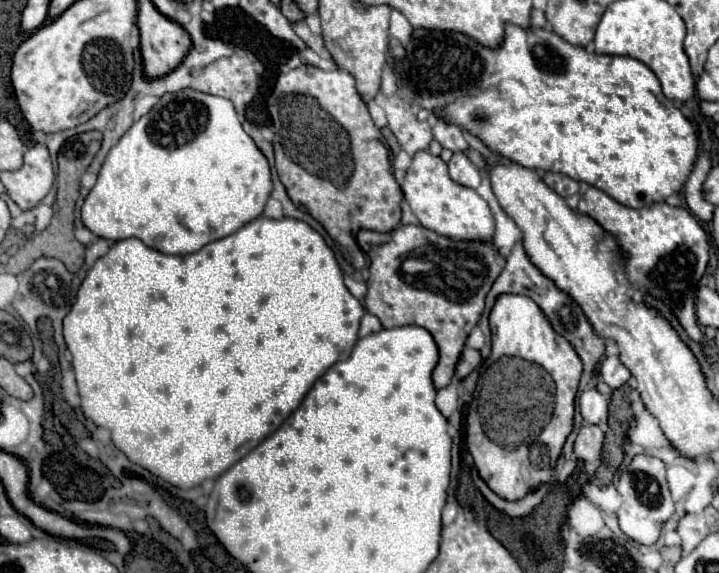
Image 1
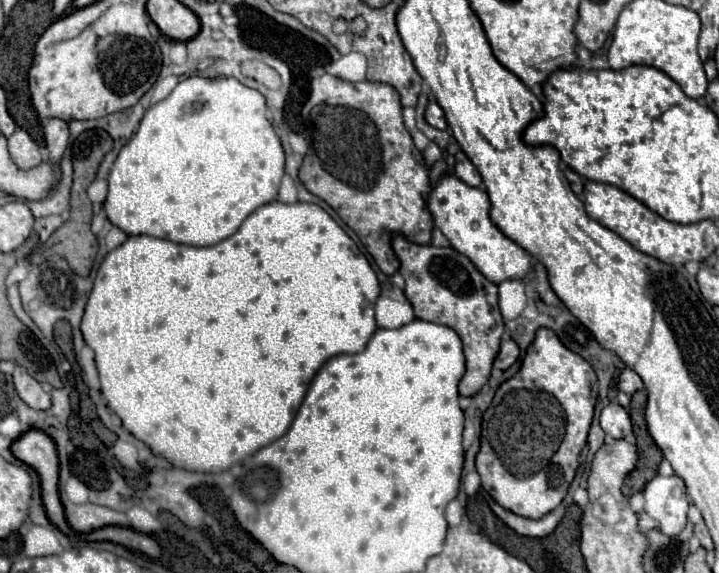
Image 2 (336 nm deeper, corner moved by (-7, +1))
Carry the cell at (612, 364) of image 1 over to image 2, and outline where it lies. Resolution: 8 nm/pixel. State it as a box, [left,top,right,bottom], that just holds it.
[618,369,644,395]

